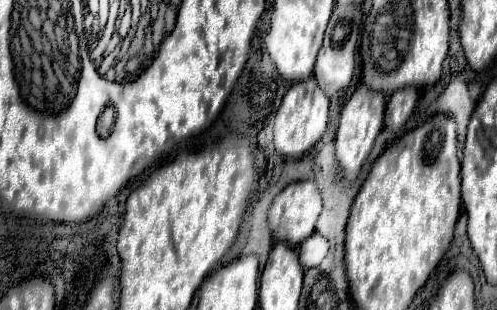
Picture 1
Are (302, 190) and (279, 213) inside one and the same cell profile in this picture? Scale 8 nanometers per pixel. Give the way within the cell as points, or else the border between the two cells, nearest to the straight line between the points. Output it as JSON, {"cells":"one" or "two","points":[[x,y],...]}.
{"cells":"one","points":[[291,201],[280,201]]}

